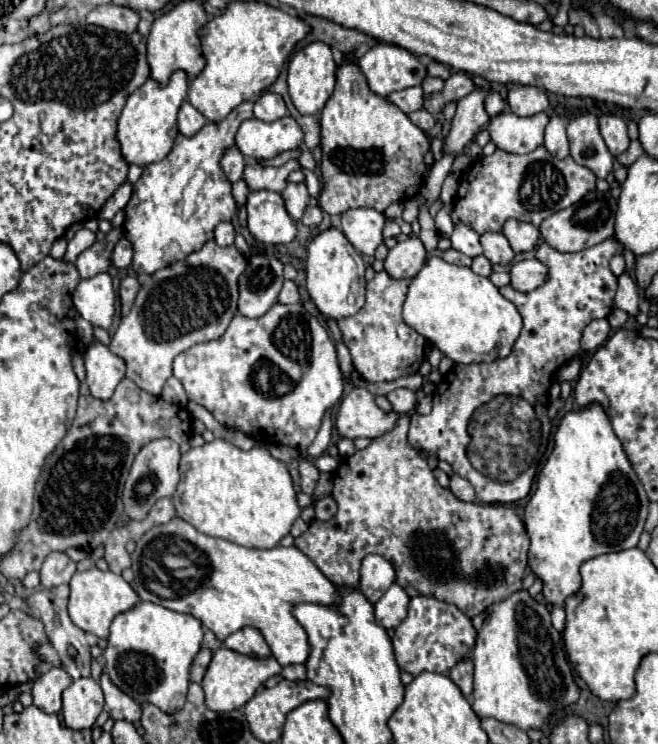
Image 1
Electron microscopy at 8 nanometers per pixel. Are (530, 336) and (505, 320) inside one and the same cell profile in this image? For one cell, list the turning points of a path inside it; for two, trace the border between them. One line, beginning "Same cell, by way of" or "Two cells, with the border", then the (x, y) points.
Two cells, with the border (508, 355), (512, 351), (512, 346), (516, 343), (518, 336), (520, 336), (523, 320), (516, 306), (500, 294)

